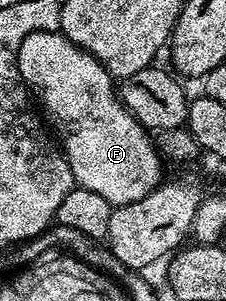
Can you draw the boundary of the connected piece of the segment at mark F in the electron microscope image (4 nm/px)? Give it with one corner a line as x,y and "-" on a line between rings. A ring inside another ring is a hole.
61,30
37,31
28,33
28,37
20,41
18,72
40,111
42,106
41,114
49,130
56,136
77,186
92,189
92,193
104,197
104,201
108,201
114,207
123,207
132,201
140,201
140,197
152,193
160,186
164,179
162,176
164,159
159,154
155,140
151,132
142,127
140,121
132,117
132,113
128,113
128,109
118,97
114,76
107,73
104,65
96,61
96,57
68,41
68,37
64,37

